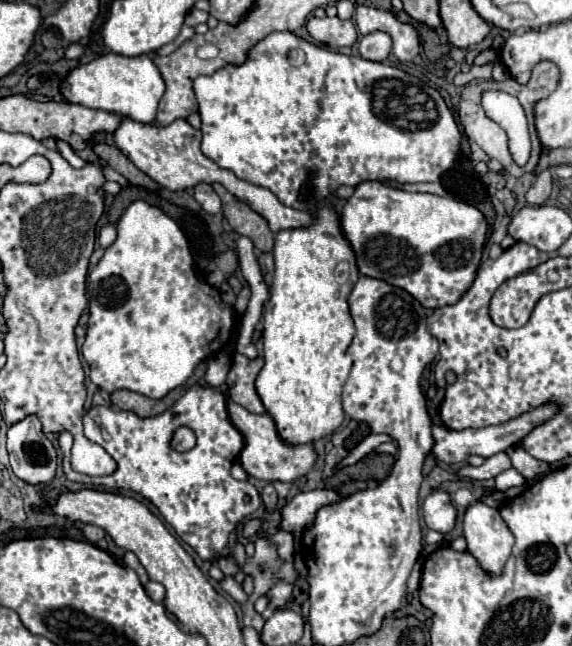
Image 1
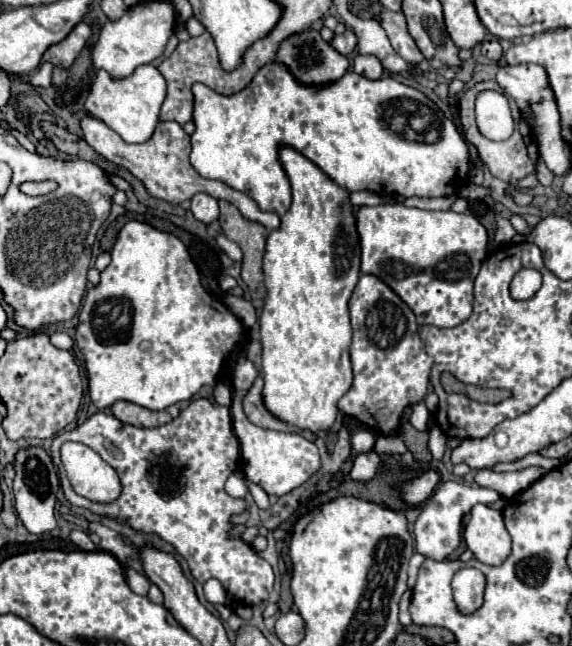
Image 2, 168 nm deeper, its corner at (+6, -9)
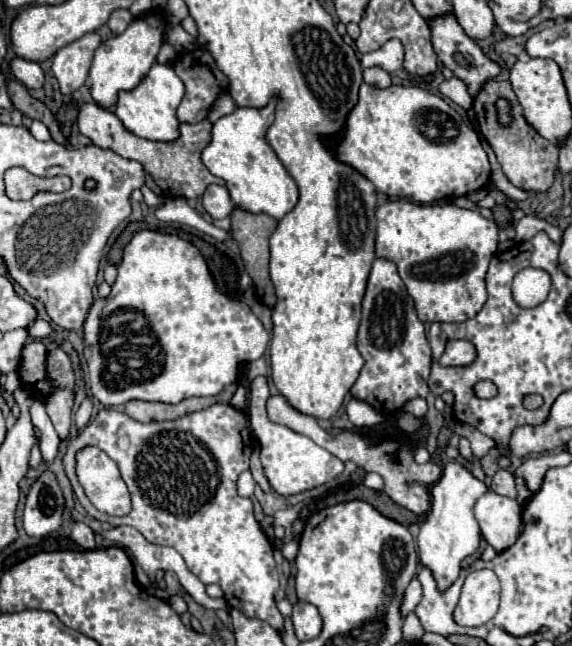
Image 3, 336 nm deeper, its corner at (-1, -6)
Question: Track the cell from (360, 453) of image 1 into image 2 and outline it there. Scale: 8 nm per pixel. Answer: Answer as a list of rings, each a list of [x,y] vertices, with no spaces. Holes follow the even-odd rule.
[[[399,435],[380,436],[376,440],[374,451],[378,454],[404,454],[408,451]]]

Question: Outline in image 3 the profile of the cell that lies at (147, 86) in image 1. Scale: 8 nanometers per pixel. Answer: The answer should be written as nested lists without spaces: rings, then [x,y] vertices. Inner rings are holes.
[[[154,64],[148,76],[136,86],[136,90],[124,92],[116,104],[116,116],[124,122],[126,130],[132,130],[136,136],[156,142],[174,142],[180,136],[180,120],[176,116],[178,104],[184,96],[184,82],[176,76],[172,66],[168,64]]]

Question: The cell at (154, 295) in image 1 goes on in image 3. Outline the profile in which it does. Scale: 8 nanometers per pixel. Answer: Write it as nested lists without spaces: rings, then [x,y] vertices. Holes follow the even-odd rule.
[[[142,230],[136,232],[130,244],[124,248],[122,264],[118,266],[118,278],[112,286],[110,296],[104,300],[104,308],[100,310],[100,320],[94,320],[94,306],[84,322],[84,358],[88,362],[88,376],[90,376],[90,390],[92,396],[98,398],[104,406],[118,406],[126,404],[128,400],[150,400],[150,402],[166,402],[166,404],[178,404],[192,396],[216,396],[226,386],[234,384],[238,378],[238,366],[242,362],[254,362],[264,356],[270,342],[270,334],[264,330],[262,322],[252,314],[250,306],[244,302],[230,300],[228,296],[220,294],[214,286],[214,278],[210,276],[210,270],[206,266],[206,260],[198,252],[196,246],[182,240],[176,234],[160,234],[154,230]]]

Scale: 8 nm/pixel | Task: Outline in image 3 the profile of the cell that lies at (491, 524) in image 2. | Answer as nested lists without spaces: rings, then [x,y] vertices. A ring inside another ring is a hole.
[[[488,490],[476,502],[474,516],[484,540],[494,546],[496,552],[504,552],[520,536],[520,506],[516,500]]]

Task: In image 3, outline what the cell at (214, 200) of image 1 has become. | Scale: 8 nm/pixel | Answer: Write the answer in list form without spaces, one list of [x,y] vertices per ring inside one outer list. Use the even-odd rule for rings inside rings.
[[[216,184],[208,186],[208,190],[202,196],[202,204],[212,218],[226,218],[234,210],[234,204],[226,186],[216,186]]]

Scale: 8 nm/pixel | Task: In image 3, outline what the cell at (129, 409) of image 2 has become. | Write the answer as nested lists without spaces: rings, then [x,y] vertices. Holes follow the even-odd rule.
[[[188,398],[180,404],[164,404],[164,402],[142,402],[130,400],[126,404],[126,414],[138,422],[154,422],[154,420],[176,420],[188,412],[204,410],[204,398]]]

